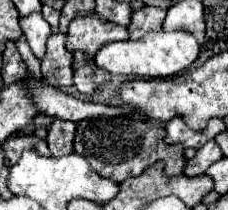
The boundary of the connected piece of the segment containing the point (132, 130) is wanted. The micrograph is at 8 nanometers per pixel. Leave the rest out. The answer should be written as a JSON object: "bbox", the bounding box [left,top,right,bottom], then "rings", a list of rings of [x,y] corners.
{"bbox":[74,116,186,182],"rings":[[[110,116],[86,118],[78,122],[74,152],[84,156],[100,176],[110,178],[114,182],[124,182],[130,176],[140,176],[156,160],[166,162],[168,176],[184,174],[186,166],[184,146],[182,144],[170,146],[164,142],[164,136],[166,136],[164,126],[156,122],[146,122],[138,118],[110,118]]]}

